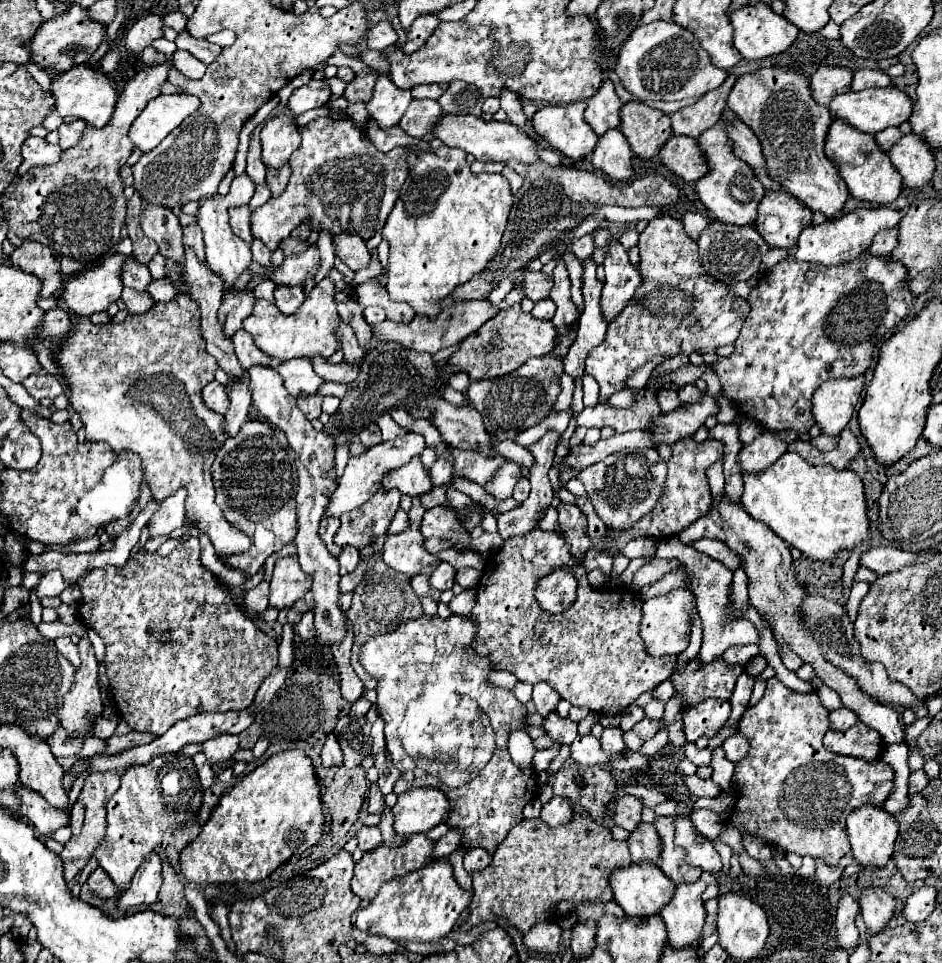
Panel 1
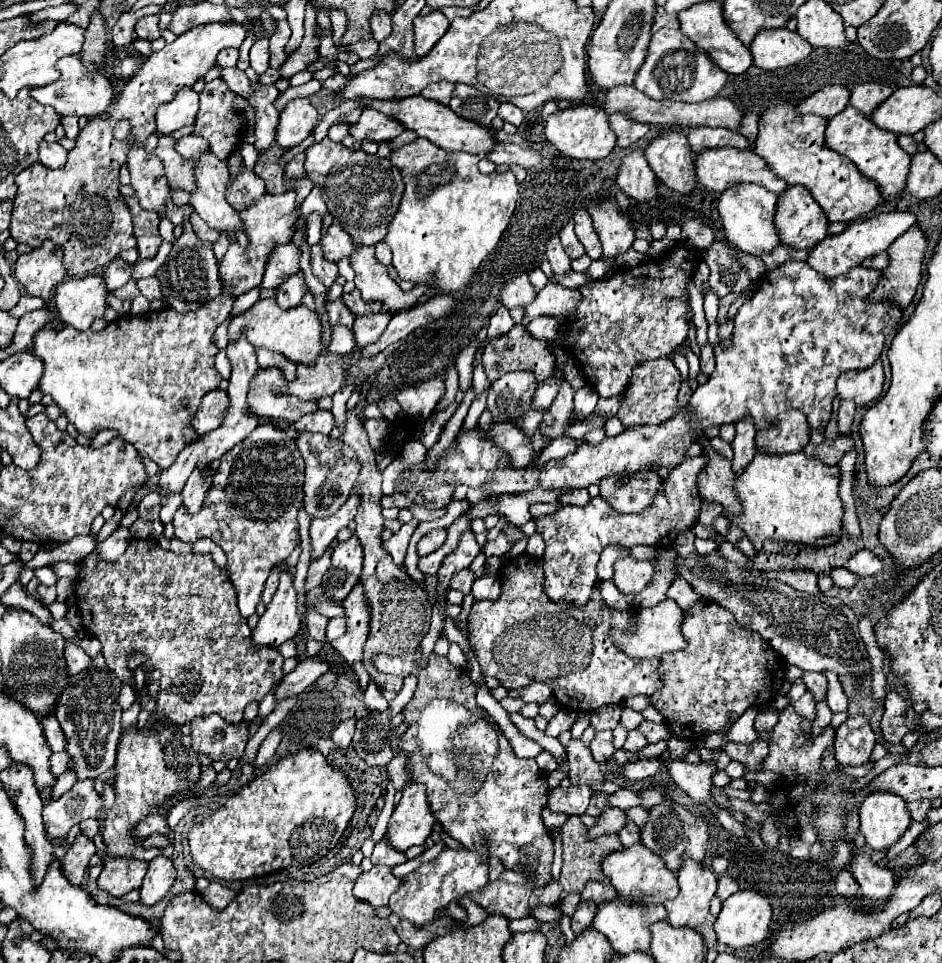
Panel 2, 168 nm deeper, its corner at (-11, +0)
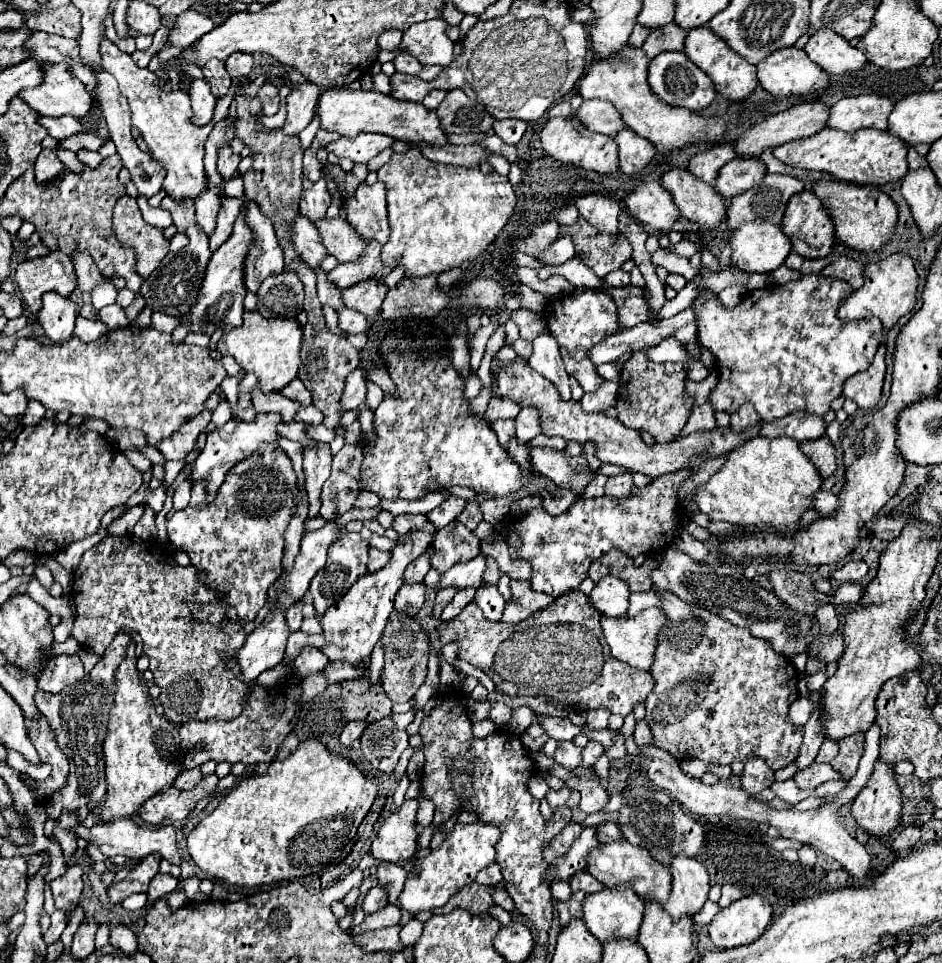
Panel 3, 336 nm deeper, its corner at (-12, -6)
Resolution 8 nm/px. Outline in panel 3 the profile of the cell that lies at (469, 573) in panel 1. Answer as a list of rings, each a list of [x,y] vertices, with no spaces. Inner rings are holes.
[[[442,589],[436,593],[436,599],[434,599],[434,607],[432,607],[432,617],[440,617],[442,609],[452,601],[452,597],[456,595],[456,589]]]

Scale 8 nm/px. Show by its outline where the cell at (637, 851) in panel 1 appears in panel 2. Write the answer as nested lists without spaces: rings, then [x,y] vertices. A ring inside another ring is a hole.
[[[627,823],[627,827],[623,827],[623,831],[619,831],[619,837],[625,847],[637,845],[637,843],[641,843],[641,829],[635,823]]]

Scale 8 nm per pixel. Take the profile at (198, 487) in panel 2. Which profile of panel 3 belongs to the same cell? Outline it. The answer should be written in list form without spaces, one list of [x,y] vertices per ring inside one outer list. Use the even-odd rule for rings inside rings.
[[[264,413],[258,415],[254,421],[246,423],[246,421],[238,421],[238,419],[230,419],[226,425],[216,427],[212,431],[206,433],[206,447],[202,449],[202,453],[198,455],[196,463],[194,463],[194,471],[192,471],[192,481],[198,479],[206,479],[208,481],[208,499],[212,499],[216,495],[216,489],[222,485],[226,473],[240,461],[248,459],[260,443],[278,443],[278,429],[276,425],[282,423],[282,417],[278,413]]]

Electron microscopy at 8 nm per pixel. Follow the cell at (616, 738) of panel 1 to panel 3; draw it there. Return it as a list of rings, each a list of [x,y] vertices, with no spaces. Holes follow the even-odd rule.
[[[588,741],[588,745],[586,745],[586,747],[584,747],[584,751],[582,751],[582,759],[584,759],[584,761],[582,761],[582,765],[584,765],[584,767],[594,765],[602,753],[604,753],[604,747],[602,747],[600,743]]]

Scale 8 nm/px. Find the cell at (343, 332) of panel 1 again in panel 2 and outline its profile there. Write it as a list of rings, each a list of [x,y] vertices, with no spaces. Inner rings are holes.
[[[341,299],[331,301],[331,303],[325,303],[325,309],[327,309],[327,315],[329,315],[329,325],[331,327],[345,325],[347,329],[353,331],[355,315],[351,315],[351,311],[347,311],[347,307],[345,307],[345,303]]]

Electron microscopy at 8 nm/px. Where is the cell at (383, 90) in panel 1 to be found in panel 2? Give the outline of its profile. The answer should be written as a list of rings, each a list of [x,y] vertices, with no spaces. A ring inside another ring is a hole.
[[[367,107],[367,109],[363,109],[361,119],[351,127],[351,137],[359,139],[359,141],[373,139],[379,143],[383,139],[393,139],[393,137],[401,135],[403,131],[405,131],[405,127],[397,119]]]

